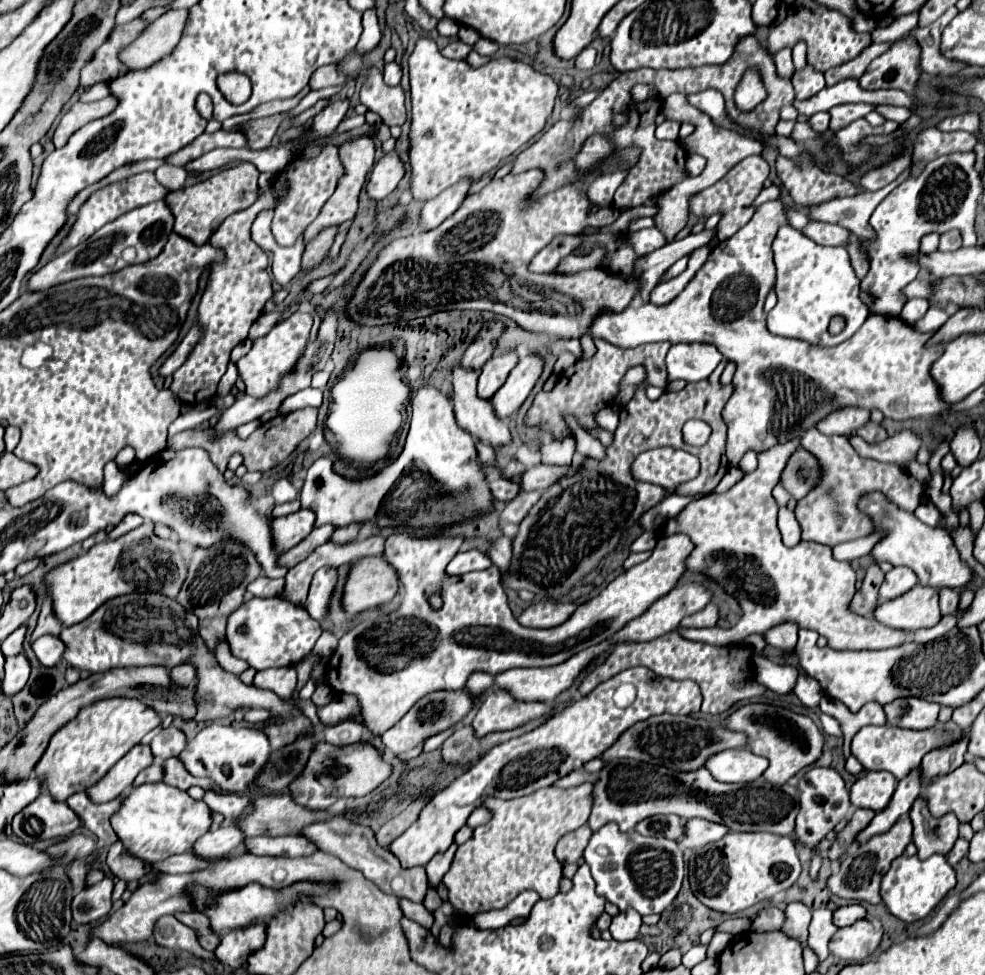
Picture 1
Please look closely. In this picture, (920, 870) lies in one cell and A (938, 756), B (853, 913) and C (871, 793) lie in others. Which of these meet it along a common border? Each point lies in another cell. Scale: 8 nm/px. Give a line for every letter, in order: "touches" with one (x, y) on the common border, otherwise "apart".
A: apart
B: apart
C: apart

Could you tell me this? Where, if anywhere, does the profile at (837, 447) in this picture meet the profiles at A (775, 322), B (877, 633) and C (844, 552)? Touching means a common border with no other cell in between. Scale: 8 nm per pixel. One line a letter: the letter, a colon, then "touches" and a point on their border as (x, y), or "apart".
A: apart
B: touches (817, 543)
C: touches (854, 539)

